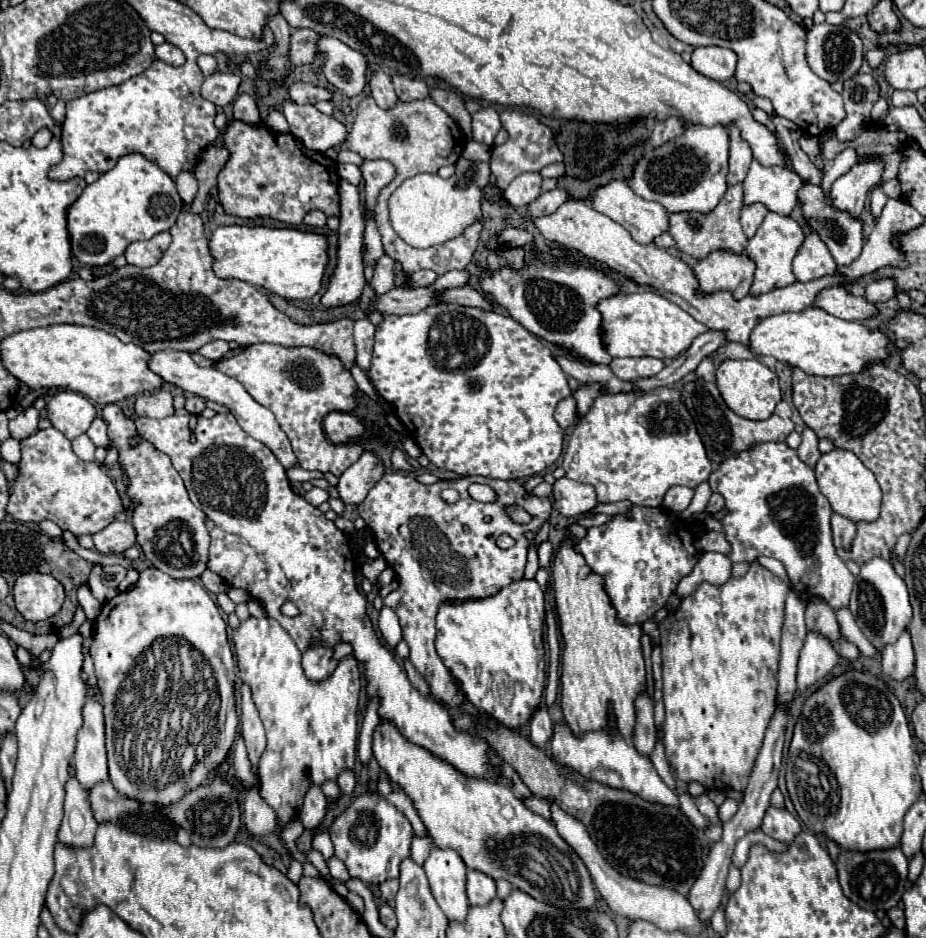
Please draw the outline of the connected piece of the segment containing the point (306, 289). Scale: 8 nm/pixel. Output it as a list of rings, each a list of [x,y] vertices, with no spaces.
[[[218,227],[208,247],[214,259],[214,273],[220,279],[238,279],[254,287],[264,287],[286,301],[310,299],[320,291],[324,267],[328,263],[326,241],[316,233],[296,229],[270,229],[270,227]]]

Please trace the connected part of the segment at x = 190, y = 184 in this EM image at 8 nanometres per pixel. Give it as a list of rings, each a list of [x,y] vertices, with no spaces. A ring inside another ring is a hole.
[[[180,171],[180,175],[176,177],[176,187],[178,187],[178,193],[182,197],[184,203],[192,203],[196,191],[198,191],[198,183],[196,183],[196,177],[192,171]]]

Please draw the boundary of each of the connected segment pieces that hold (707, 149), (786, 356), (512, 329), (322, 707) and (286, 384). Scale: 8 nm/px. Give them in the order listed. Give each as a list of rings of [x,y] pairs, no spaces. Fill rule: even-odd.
[[[690,125],[686,127],[686,131],[664,143],[662,147],[652,147],[648,149],[642,159],[634,165],[632,169],[632,177],[628,179],[630,189],[640,195],[642,199],[648,201],[656,201],[660,203],[668,213],[680,213],[680,211],[696,211],[696,213],[710,213],[720,199],[724,197],[728,185],[726,185],[726,175],[728,175],[728,131],[724,125]]]
[[[808,307],[798,313],[782,313],[762,319],[750,333],[748,349],[754,355],[768,355],[790,367],[798,367],[810,375],[834,377],[862,371],[874,361],[886,359],[888,339],[880,331],[870,331],[856,321],[838,319],[818,307]]]
[[[430,305],[424,311],[416,315],[384,315],[382,323],[376,327],[376,339],[374,339],[374,353],[372,353],[372,365],[366,371],[368,381],[378,389],[378,393],[390,403],[394,415],[402,421],[402,425],[408,429],[410,427],[410,437],[418,443],[422,453],[434,463],[438,469],[448,469],[454,471],[456,475],[482,475],[482,477],[492,477],[492,479],[528,479],[550,465],[556,463],[556,459],[562,453],[562,443],[564,443],[564,431],[554,419],[554,409],[556,405],[566,399],[572,391],[566,381],[566,373],[560,369],[556,363],[552,349],[548,343],[536,339],[530,335],[520,323],[510,319],[504,313],[498,311],[486,311],[478,307],[462,307],[462,305]]]
[[[248,617],[232,633],[234,651],[238,659],[240,677],[252,689],[252,699],[266,729],[268,745],[258,761],[258,785],[260,797],[274,809],[278,829],[286,827],[296,819],[296,813],[302,807],[302,797],[312,785],[322,785],[328,779],[336,779],[340,771],[354,769],[356,763],[356,743],[358,743],[358,693],[360,693],[360,671],[356,659],[342,659],[336,667],[336,673],[322,681],[312,683],[302,671],[302,651],[286,635],[276,619],[270,617]]]
[[[268,343],[248,347],[232,359],[224,359],[220,363],[204,359],[198,353],[194,353],[192,359],[200,367],[218,367],[228,377],[240,381],[260,405],[270,409],[282,431],[288,435],[302,469],[322,473],[330,471],[340,477],[364,453],[360,443],[334,445],[322,433],[322,421],[330,411],[352,411],[356,405],[356,383],[338,359],[322,355],[322,351],[314,351],[312,347],[286,349]]]

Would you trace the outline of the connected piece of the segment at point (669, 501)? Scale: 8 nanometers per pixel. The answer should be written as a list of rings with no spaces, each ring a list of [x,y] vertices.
[[[672,487],[664,495],[664,509],[674,511],[674,513],[682,513],[692,503],[692,497],[694,497],[694,489],[690,489],[690,487]]]

